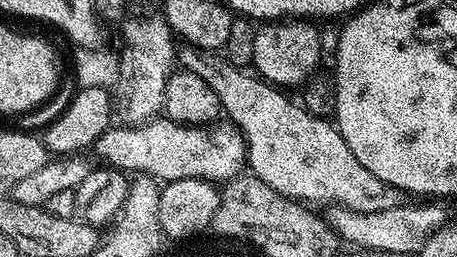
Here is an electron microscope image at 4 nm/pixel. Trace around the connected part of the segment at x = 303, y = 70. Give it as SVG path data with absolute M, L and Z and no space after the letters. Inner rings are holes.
M287 19L268 22L255 29L254 58L251 67L261 80L276 85L281 90L299 89L317 75L320 64L320 32L315 23Z

